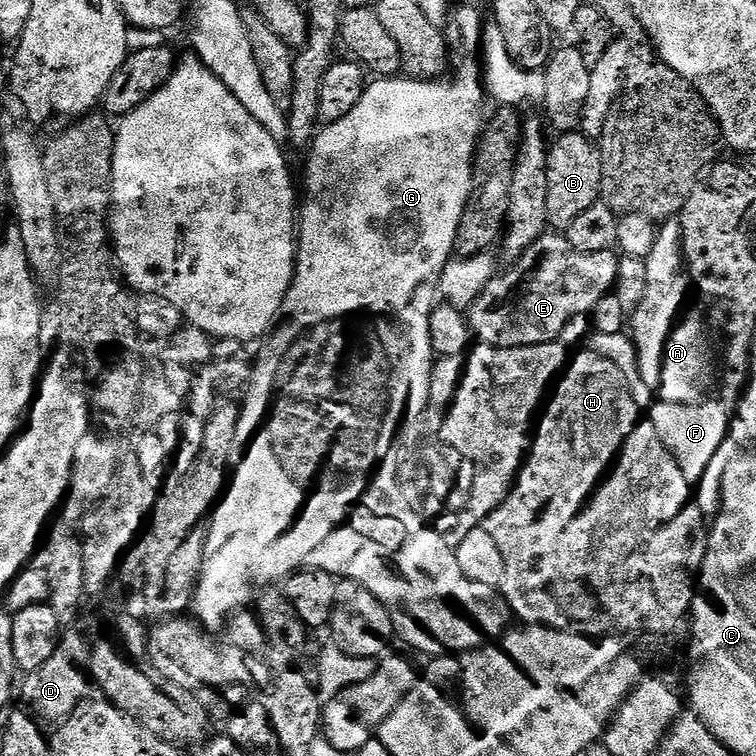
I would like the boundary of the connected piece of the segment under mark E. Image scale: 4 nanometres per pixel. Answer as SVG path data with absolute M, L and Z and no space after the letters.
M564 234L540 236L501 276L493 275L486 290L466 309L471 335L495 348L556 342L570 318L595 313L602 297L615 289L620 261L615 251L586 254L574 250Z

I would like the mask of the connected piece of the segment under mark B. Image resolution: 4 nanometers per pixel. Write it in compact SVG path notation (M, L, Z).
M579 131L561 133L556 140L551 143L547 156L546 212L549 227L564 232L583 210L599 201L602 162L599 147Z

